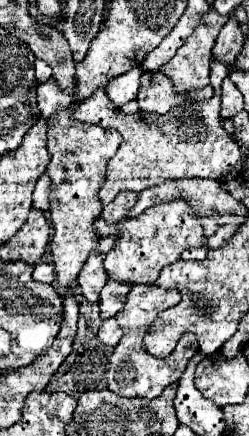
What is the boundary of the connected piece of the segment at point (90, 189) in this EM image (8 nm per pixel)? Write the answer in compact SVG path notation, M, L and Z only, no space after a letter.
M77 102L65 110L57 110L47 120L49 124L47 148L51 154L51 162L47 166L47 174L51 178L49 212L55 228L55 234L51 240L51 252L53 252L55 272L57 272L57 284L67 288L67 284L75 284L77 280L81 294L95 304L99 302L101 288L107 284L107 274L103 272L103 254L91 252L99 244L99 238L93 232L93 222L95 222L95 216L101 214L99 190L105 180L105 166L119 148L119 132L101 128L97 124L75 120L73 118L75 108L77 108Z

